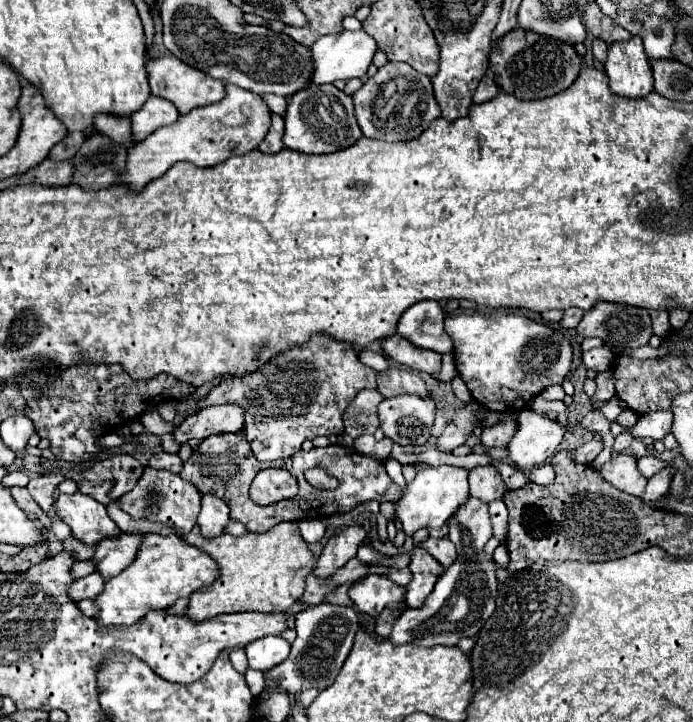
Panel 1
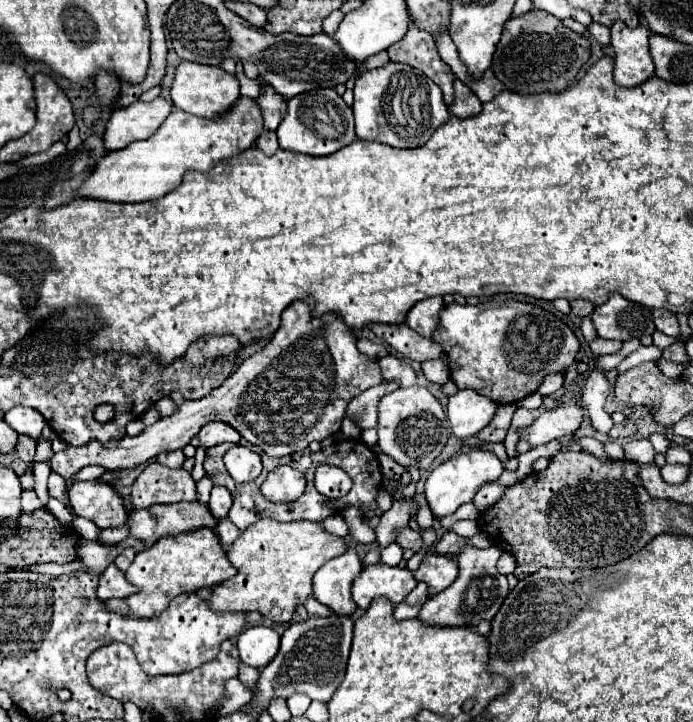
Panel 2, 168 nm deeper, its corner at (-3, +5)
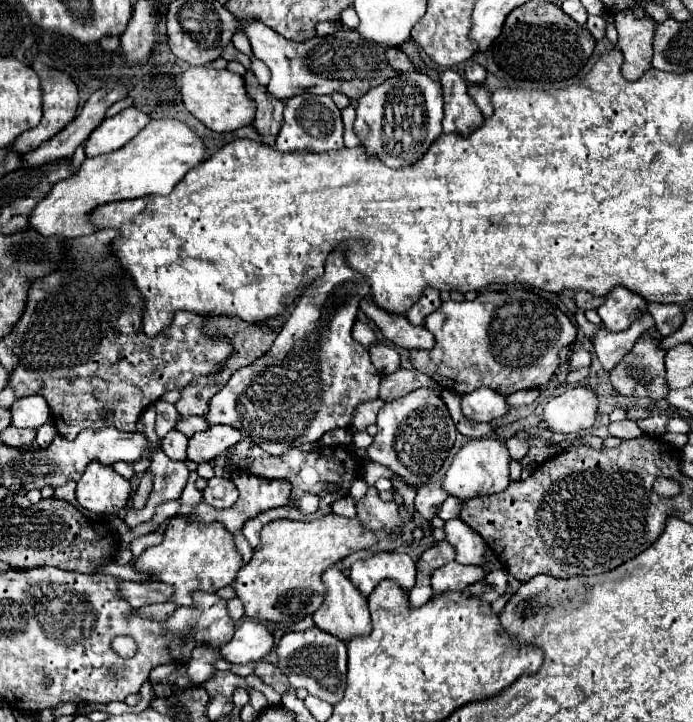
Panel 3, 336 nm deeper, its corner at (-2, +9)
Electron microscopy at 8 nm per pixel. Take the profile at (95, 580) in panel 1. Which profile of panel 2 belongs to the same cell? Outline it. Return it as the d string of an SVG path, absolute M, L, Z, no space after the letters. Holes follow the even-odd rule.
M112 563L102 575L100 575L100 583L98 583L98 591L96 591L96 597L100 601L104 599L112 599L112 597L128 597L132 595L136 589L126 581L124 573L120 569L116 569L116 565Z

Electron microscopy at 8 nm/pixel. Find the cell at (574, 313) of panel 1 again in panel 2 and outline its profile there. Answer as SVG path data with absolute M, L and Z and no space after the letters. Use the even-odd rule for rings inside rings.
M576 299L570 305L572 305L572 313L578 315L578 317L590 317L594 307L596 307L594 303L588 303L588 301L582 301L582 299Z

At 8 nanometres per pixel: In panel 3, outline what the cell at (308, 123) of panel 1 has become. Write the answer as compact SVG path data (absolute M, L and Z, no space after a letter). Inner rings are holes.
M303 93L299 97L291 97L285 103L285 121L279 131L279 137L273 145L277 151L333 151L343 147L343 121L341 121L341 111L333 103L329 95L311 95Z

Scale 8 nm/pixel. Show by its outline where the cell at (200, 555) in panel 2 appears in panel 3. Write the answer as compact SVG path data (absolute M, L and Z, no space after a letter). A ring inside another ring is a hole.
M175 515L167 523L163 543L143 551L141 557L133 561L133 565L139 571L147 571L159 577L159 581L163 583L175 585L175 595L171 597L171 601L179 607L187 607L193 605L191 601L193 591L215 593L221 587L231 585L243 561L241 553L235 547L233 535L225 529L225 525L219 525L217 521L213 525L199 525L199 521L191 521L185 515Z

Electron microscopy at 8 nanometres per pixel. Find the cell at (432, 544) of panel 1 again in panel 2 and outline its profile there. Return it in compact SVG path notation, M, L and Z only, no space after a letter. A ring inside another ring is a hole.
M410 527L402 529L396 537L396 541L404 547L404 549L412 549L416 553L426 553L426 547L424 547L424 539L422 539L422 533L418 531L412 531Z

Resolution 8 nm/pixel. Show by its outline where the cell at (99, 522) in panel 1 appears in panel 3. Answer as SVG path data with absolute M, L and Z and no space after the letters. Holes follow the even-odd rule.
M93 461L83 477L77 481L77 501L87 511L103 515L103 513L119 513L131 495L131 485L125 477L117 475L113 467L101 465Z

